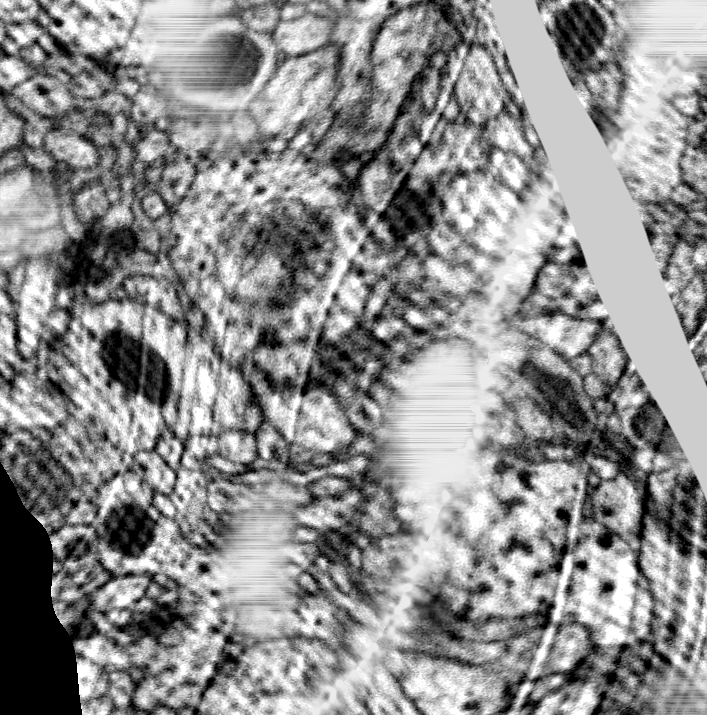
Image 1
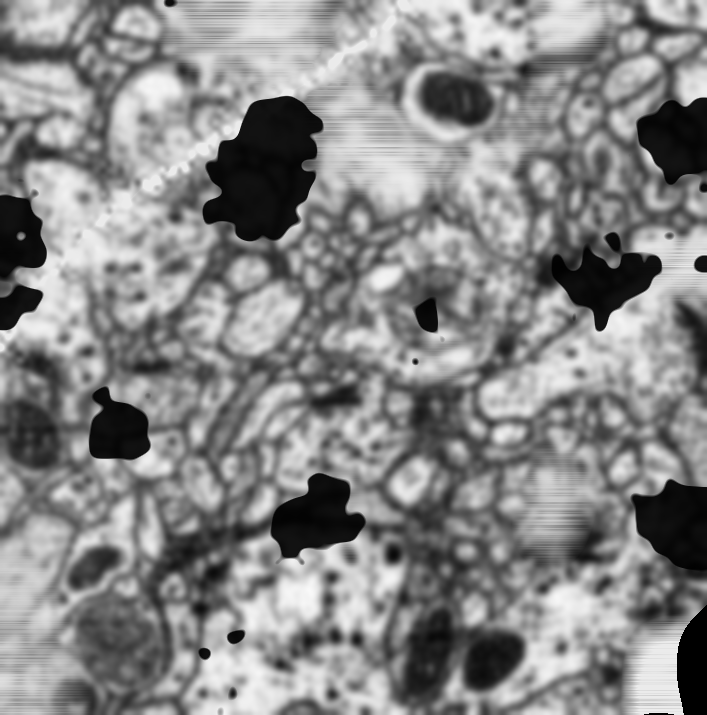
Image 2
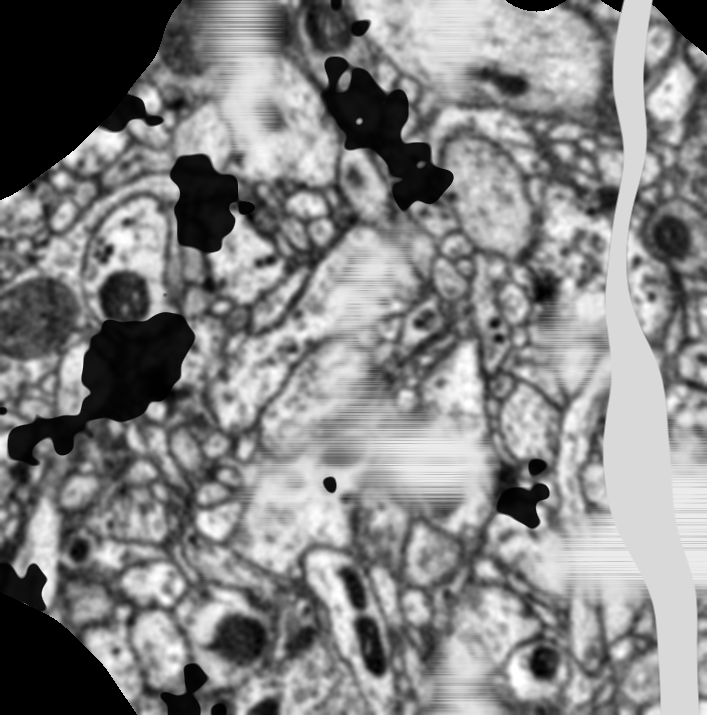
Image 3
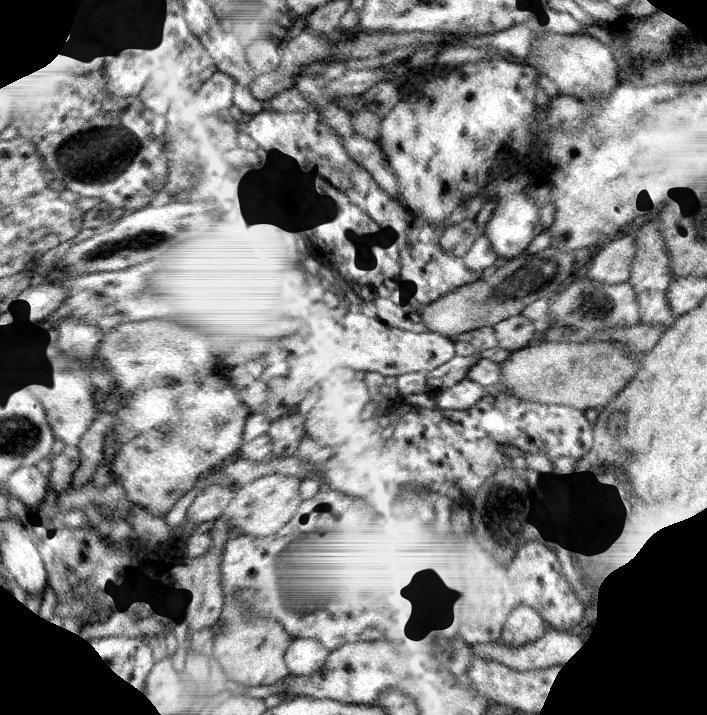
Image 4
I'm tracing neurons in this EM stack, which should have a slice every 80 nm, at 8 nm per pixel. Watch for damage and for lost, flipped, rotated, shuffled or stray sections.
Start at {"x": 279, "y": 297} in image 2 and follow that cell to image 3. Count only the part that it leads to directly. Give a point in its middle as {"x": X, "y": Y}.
{"x": 529, "y": 419}

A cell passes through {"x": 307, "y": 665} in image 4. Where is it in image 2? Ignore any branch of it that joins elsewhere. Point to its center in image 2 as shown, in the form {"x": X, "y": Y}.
{"x": 56, "y": 133}

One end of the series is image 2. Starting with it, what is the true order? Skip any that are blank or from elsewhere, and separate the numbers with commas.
2, 1, 4, 3

